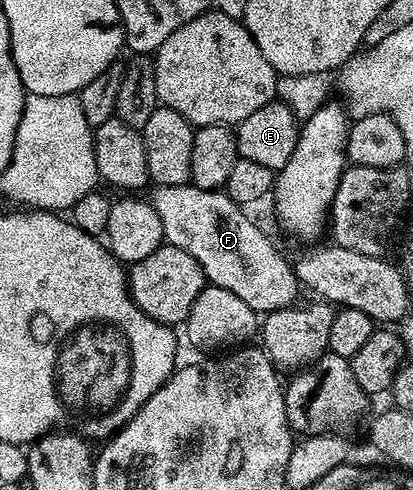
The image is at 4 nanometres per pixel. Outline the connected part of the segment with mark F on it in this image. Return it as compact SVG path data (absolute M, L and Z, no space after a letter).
M191 183L186 185L158 185L151 190L150 200L154 211L162 219L165 242L174 247L182 247L186 255L194 255L194 259L202 267L205 278L211 284L232 291L242 299L257 315L267 315L276 309L285 309L293 304L302 292L296 270L291 260L287 261L276 250L276 245L247 217L245 210L236 205L228 197L227 192L214 189L199 189Z

